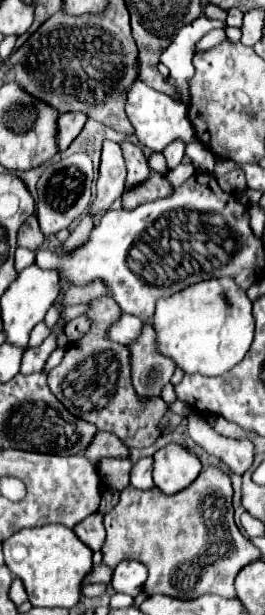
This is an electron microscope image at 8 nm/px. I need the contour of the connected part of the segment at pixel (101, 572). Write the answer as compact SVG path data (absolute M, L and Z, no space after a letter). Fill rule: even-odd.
M97 566L93 574L89 574L87 578L84 578L81 588L87 584L95 584L95 582L103 582L103 584L109 584L109 574L107 574L107 568L105 568L105 566Z

